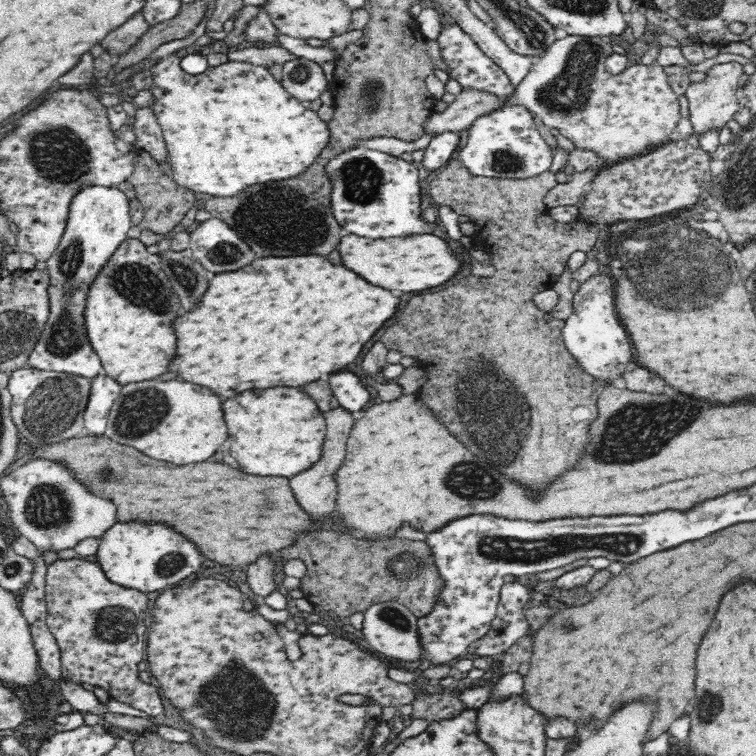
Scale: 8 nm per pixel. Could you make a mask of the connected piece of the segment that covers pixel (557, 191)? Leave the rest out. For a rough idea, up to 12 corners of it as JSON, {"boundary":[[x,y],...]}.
{"boundary":[[595,168],[574,173],[547,192],[550,209],[578,205]]}

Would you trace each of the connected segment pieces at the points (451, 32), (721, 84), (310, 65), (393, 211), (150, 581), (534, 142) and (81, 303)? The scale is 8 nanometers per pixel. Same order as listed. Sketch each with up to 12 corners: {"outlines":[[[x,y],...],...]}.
{"outlines":[[[458,26],[437,38],[450,77],[512,94],[511,78]],[[714,65],[685,92],[693,132],[720,132],[741,106],[744,65]],[[306,58],[282,65],[281,83],[302,101],[329,86],[322,65]],[[358,146],[329,162],[352,234],[433,233],[414,163]],[[116,522],[97,562],[116,584],[176,585],[202,550],[164,522]],[[504,107],[469,127],[472,175],[528,180],[554,151],[531,112]],[[117,187],[76,196],[46,260],[49,316],[27,362],[92,381],[85,433],[122,385],[104,374],[88,295],[128,239]]]}

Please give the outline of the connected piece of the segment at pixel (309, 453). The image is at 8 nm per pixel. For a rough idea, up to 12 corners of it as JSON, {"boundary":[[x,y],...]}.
{"boundary":[[296,388],[224,402],[224,462],[260,476],[322,458],[324,414]]}

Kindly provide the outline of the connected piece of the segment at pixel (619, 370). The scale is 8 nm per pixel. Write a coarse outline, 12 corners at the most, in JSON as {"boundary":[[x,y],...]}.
{"boundary":[[594,272],[573,294],[567,349],[586,374],[616,379],[632,344],[617,279]]}

